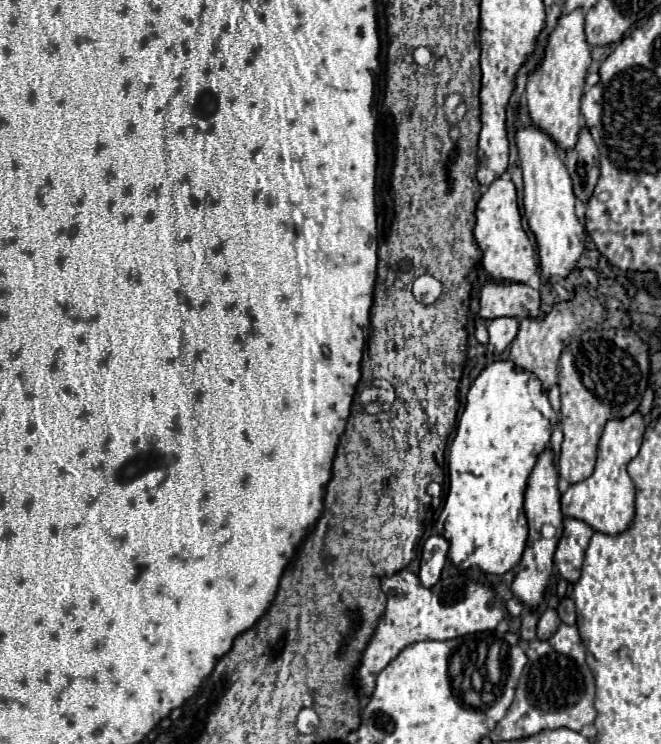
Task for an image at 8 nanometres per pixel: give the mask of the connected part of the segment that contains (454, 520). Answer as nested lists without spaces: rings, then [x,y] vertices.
[[[494,362],[474,380],[450,446],[450,490],[436,522],[436,530],[450,542],[448,558],[456,568],[476,566],[502,576],[520,562],[528,540],[524,490],[536,456],[550,442],[554,422],[556,412],[540,380],[516,370],[512,362]]]

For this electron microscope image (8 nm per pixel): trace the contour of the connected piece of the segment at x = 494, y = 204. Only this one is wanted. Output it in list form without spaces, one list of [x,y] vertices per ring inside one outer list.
[[[498,178],[490,184],[486,194],[478,200],[476,206],[476,226],[474,226],[474,238],[484,252],[482,266],[490,280],[512,280],[526,284],[532,274],[536,274],[538,266],[534,262],[534,248],[530,244],[528,234],[522,228],[522,218],[516,202],[516,190],[514,184],[506,178]]]

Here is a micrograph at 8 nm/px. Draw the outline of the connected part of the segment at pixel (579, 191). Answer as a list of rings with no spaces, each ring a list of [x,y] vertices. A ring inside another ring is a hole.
[[[586,128],[580,132],[578,144],[570,152],[566,152],[566,168],[572,178],[574,196],[580,202],[588,202],[596,188],[600,170],[598,170],[598,148]]]

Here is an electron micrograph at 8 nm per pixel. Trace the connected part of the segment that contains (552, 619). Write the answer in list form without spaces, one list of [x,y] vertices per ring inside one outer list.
[[[546,610],[538,620],[538,630],[536,630],[538,640],[548,640],[556,632],[558,624],[560,624],[560,618],[558,618],[556,610]]]

